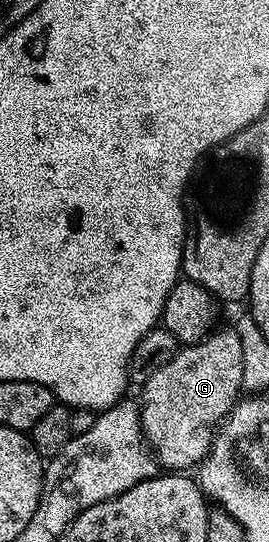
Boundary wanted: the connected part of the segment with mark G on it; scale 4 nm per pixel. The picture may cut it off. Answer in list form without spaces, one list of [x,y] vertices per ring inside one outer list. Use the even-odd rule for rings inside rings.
[[[218,327],[204,340],[179,348],[175,357],[164,363],[164,367],[160,367],[160,371],[156,371],[156,375],[152,375],[152,379],[148,379],[145,385],[141,386],[142,434],[163,470],[190,471],[202,464],[210,450],[210,444],[214,441],[218,426],[240,400],[243,392],[242,374],[243,348],[240,347],[240,337],[236,329]]]

